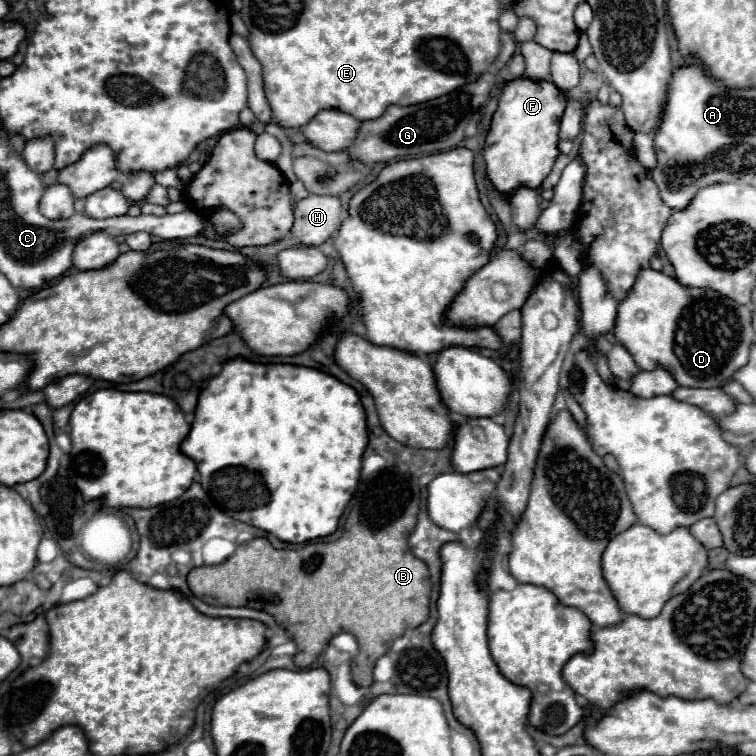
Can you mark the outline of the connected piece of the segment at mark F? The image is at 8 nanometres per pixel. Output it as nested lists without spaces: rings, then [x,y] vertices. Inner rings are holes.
[[[516,77],[502,85],[498,109],[492,117],[484,145],[486,173],[500,193],[510,195],[522,185],[532,189],[540,187],[560,153],[558,125],[566,105],[566,95],[548,79],[536,81],[530,77]]]

